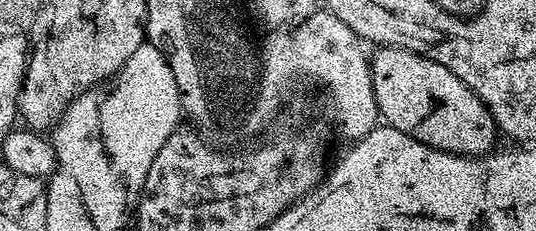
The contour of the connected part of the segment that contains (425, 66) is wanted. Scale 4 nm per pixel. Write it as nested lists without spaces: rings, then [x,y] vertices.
[[[378,47],[370,57],[370,74],[379,118],[396,131],[404,131],[404,135],[424,143],[429,149],[459,153],[465,157],[481,157],[495,148],[494,140],[499,140],[500,134],[488,107],[463,81],[456,79],[448,67],[440,67],[440,63],[407,49]]]

